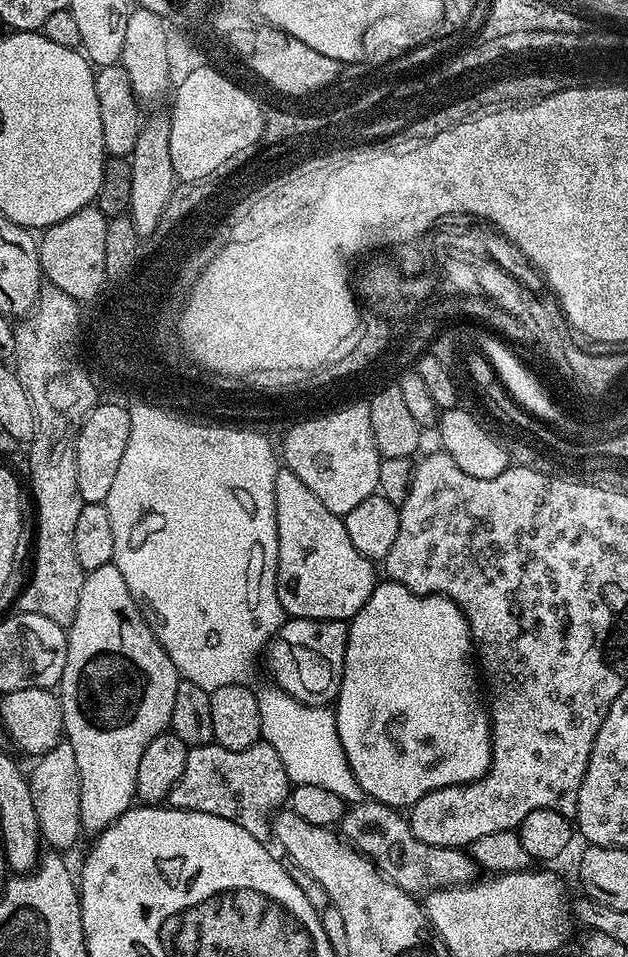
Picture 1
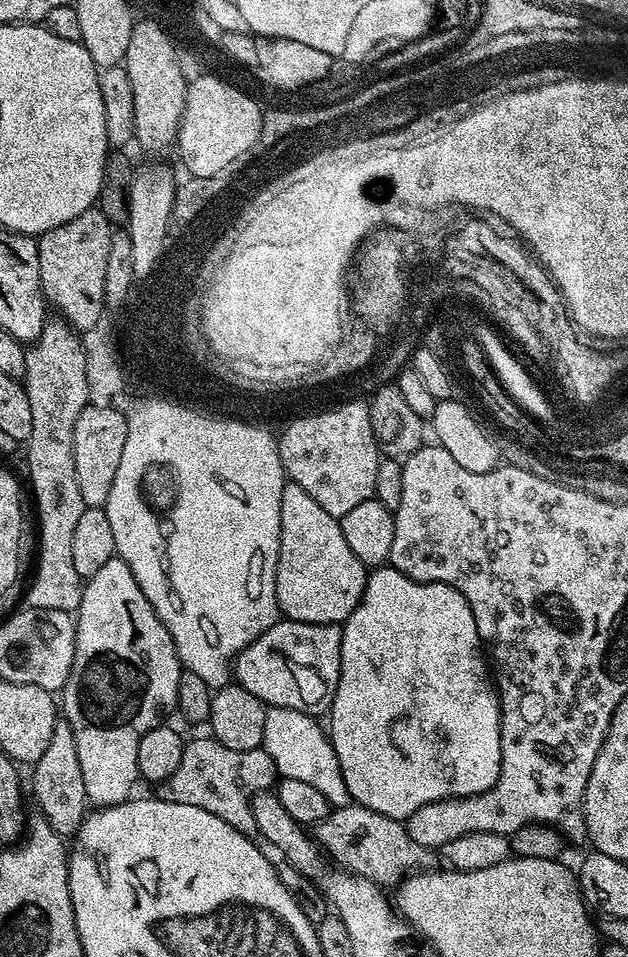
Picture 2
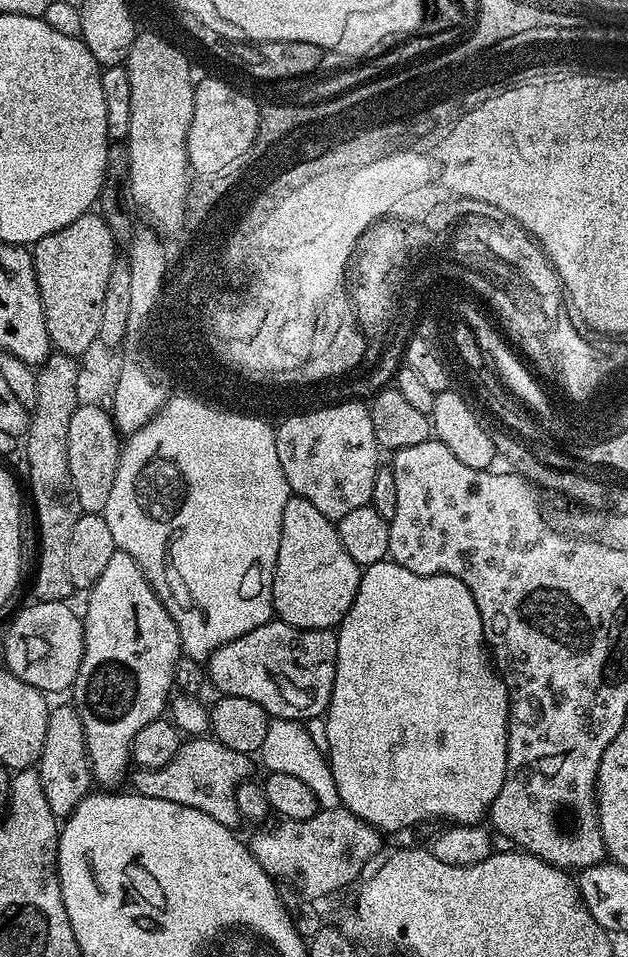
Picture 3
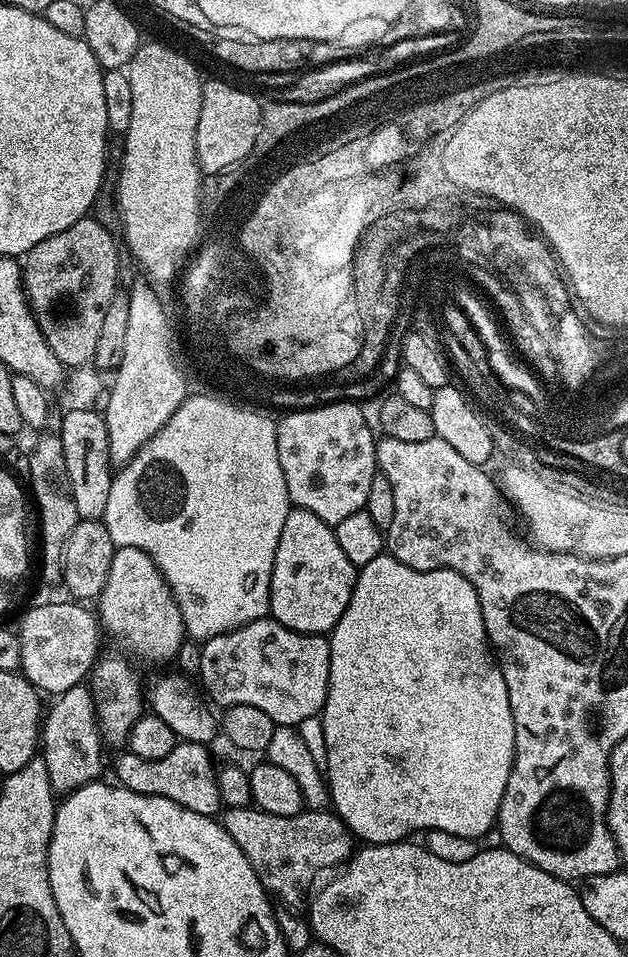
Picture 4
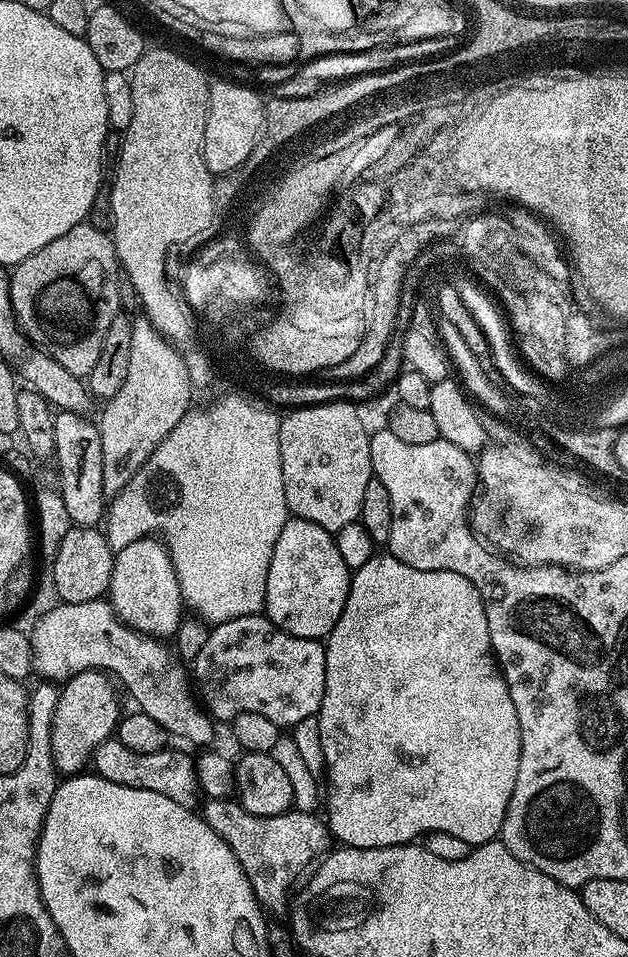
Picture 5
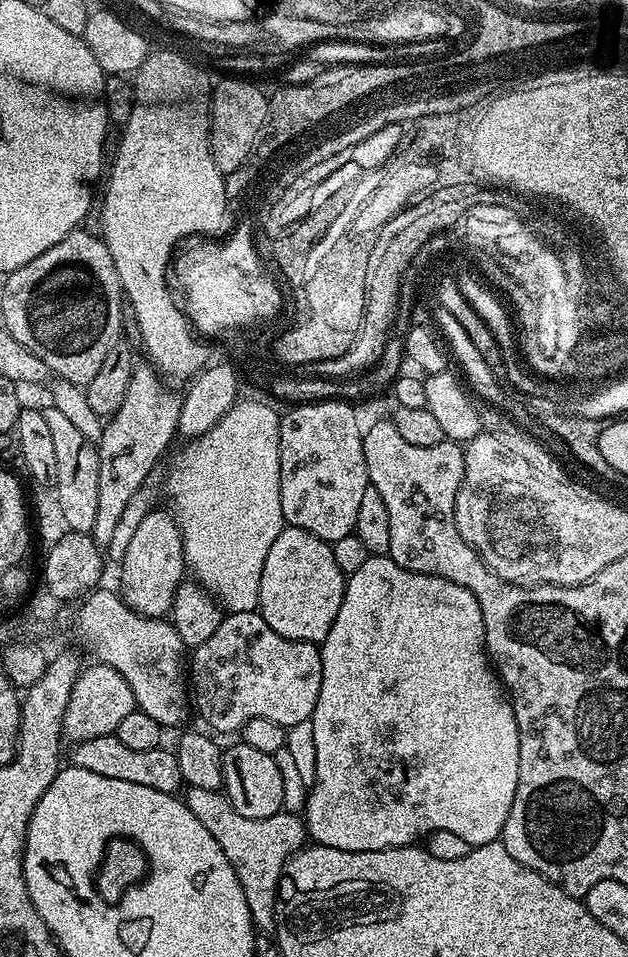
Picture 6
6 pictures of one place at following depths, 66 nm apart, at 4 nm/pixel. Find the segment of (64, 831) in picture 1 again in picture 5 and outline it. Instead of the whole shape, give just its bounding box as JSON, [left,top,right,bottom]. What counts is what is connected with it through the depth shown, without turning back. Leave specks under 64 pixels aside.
[50,668,122,777]

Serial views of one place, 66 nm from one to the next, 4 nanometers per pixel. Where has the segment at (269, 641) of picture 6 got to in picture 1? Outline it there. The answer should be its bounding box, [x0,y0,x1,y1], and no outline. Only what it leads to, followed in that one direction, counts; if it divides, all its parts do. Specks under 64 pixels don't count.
[266,618,348,706]

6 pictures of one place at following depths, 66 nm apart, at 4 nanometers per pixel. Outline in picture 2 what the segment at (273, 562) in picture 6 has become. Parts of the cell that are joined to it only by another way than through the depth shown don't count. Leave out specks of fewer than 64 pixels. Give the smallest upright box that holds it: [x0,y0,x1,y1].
[276,483,369,625]

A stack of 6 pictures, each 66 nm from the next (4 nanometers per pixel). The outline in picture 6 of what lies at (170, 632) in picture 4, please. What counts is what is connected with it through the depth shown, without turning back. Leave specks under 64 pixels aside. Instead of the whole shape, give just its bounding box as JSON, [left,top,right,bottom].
[118,511,186,617]

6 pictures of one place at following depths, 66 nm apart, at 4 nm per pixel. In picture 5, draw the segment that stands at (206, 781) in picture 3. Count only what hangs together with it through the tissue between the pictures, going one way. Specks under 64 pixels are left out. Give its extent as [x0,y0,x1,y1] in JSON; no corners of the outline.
[90,738,202,809]

